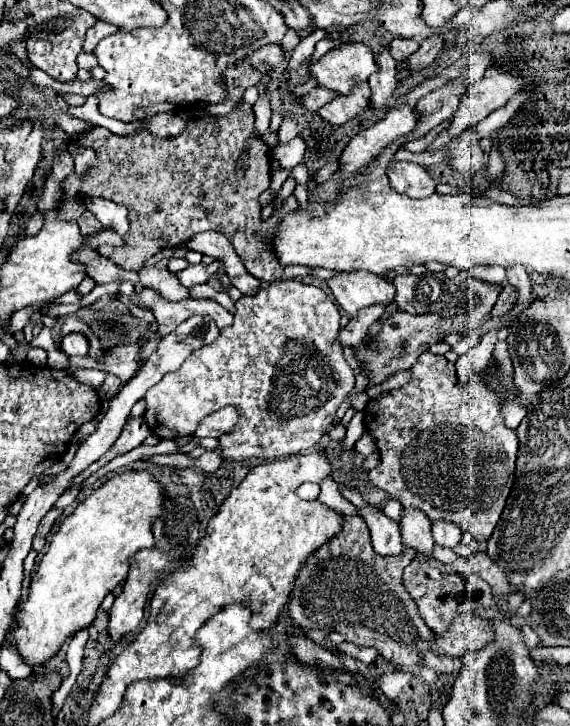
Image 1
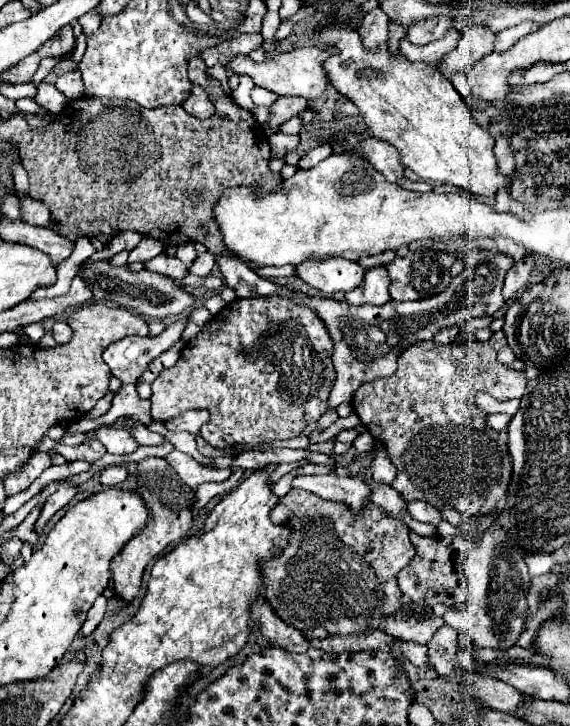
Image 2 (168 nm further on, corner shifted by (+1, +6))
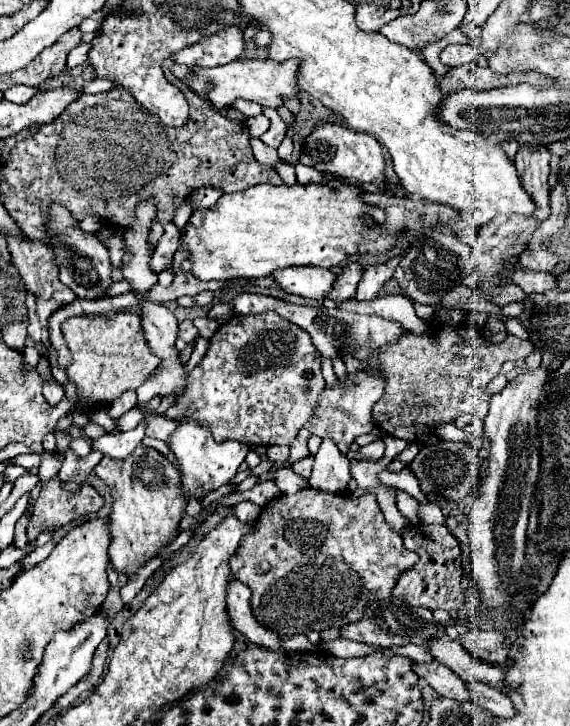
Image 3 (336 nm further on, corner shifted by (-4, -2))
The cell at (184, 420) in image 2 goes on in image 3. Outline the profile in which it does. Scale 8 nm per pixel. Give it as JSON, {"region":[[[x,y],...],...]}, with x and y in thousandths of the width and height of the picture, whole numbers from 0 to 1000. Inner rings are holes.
{"region":[[[270,573],[260,579],[256,598],[267,603],[277,603],[277,606],[295,606],[312,587],[316,587],[312,579],[295,579],[291,573]]]}

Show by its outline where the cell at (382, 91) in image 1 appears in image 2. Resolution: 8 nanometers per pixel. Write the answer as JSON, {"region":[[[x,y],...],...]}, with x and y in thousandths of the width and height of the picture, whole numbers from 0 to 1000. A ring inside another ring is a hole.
{"region":[[[654,11],[637,22],[633,50],[644,66],[661,66],[668,58],[679,58],[679,19],[668,11]]]}

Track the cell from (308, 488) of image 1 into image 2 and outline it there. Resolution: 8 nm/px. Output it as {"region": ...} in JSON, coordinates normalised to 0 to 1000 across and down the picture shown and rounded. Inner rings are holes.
{"region":[[[511,672],[489,694],[475,702],[479,722],[504,722],[511,727],[511,744],[489,766],[454,777],[461,788],[465,824],[479,843],[521,868],[546,868],[556,860],[570,862],[577,873],[619,873],[644,871],[647,851],[686,848],[704,837],[704,813],[696,810],[696,788],[721,774],[728,766],[728,752],[718,744],[718,727],[704,716],[686,716],[672,711],[654,694],[637,694],[637,700],[619,708],[619,702],[602,691],[567,689],[539,675]]]}

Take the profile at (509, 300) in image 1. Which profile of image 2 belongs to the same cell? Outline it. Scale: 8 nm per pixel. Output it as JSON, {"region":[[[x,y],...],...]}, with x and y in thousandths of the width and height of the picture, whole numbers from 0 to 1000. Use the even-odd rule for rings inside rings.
{"region":[[[921,353],[918,358],[911,358],[896,366],[896,372],[886,380],[886,394],[882,394],[882,410],[886,413],[896,413],[896,410],[914,405],[914,399],[925,394],[925,386],[928,386],[935,369],[939,369],[935,353]]]}

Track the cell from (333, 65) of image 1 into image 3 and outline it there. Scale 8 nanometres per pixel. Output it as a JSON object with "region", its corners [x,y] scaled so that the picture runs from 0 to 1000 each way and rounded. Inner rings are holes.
{"region":[[[418,80],[411,85],[389,88],[389,91],[375,91],[375,94],[337,94],[340,96],[340,107],[323,107],[323,113],[340,121],[344,129],[358,129],[361,135],[372,138],[372,143],[379,143],[379,152],[386,152],[389,146],[404,146],[414,135],[432,135],[432,138],[446,138],[460,146],[474,146],[474,149],[488,149],[495,146],[502,138],[523,135],[526,121],[523,121],[523,96],[526,96],[526,83],[498,83],[498,85],[484,85],[484,83],[435,83],[435,80]],[[375,113],[375,121],[365,121],[361,116]]]}

